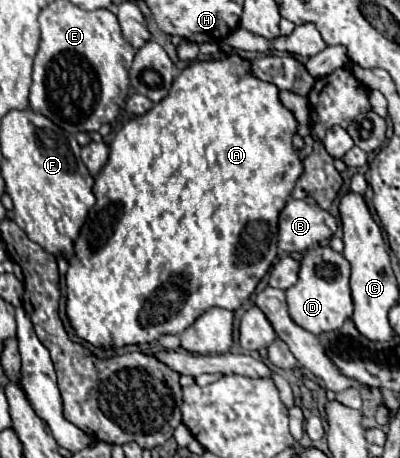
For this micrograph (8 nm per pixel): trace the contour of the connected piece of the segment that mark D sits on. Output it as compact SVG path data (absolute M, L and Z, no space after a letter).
M326 245L308 249L302 257L298 283L286 291L286 299L292 321L296 321L302 329L308 329L314 335L340 329L340 325L352 317L354 309L350 293L350 263L342 257L342 253L336 253Z

